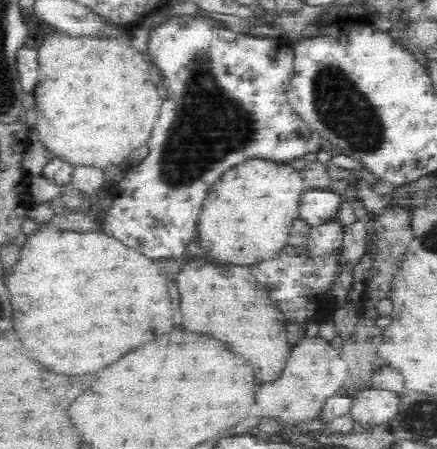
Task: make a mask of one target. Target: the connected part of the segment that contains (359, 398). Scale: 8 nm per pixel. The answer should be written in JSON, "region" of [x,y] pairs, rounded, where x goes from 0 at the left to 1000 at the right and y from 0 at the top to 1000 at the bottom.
{"region":[[[849,862],[815,871],[803,889],[796,922],[805,933],[865,951],[906,924],[915,891],[899,873]]]}

